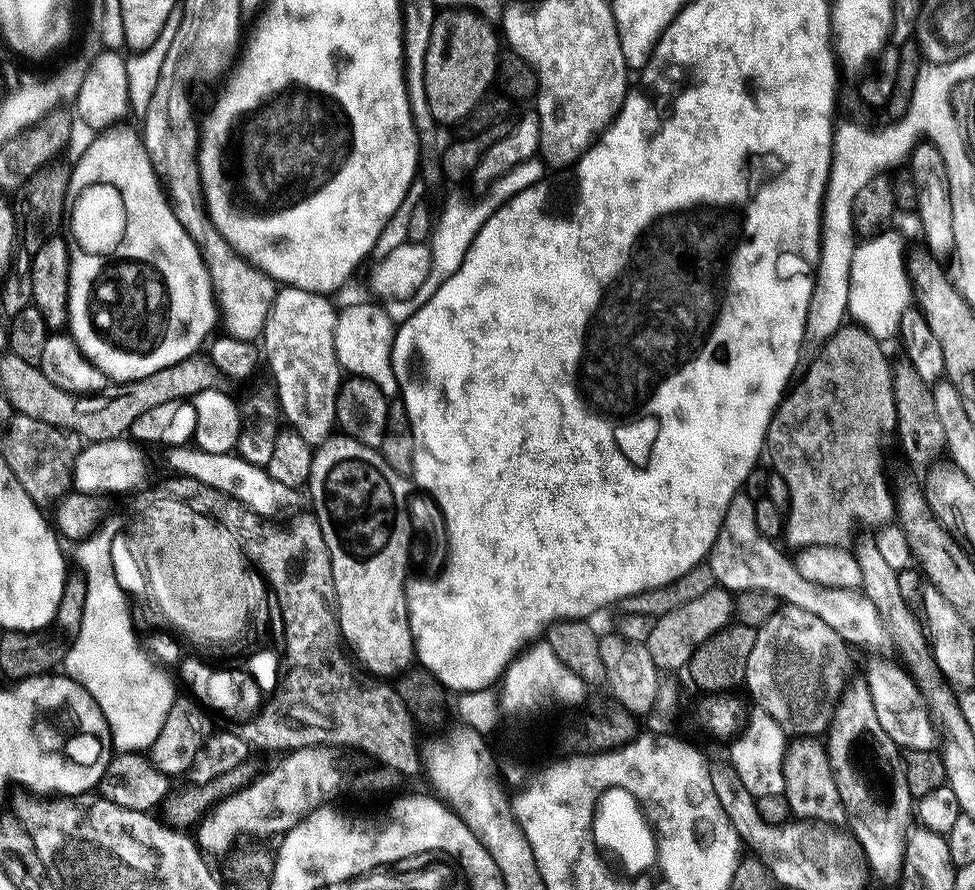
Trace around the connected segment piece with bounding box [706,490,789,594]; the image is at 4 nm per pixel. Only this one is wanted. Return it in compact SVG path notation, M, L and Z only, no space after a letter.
M742 490L736 492L734 498L730 498L730 506L726 506L722 526L706 557L708 569L717 585L727 588L733 594L769 592L772 588L772 566L784 566L789 559L760 532L755 518L755 506L756 501L751 500Z

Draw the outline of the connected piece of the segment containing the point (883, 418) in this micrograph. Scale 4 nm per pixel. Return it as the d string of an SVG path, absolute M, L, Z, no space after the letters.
M848 322L840 327L828 340L821 343L815 350L816 357L808 364L808 369L804 373L799 373L798 379L785 391L784 399L774 410L770 418L768 427L768 438L766 441L766 456L772 459L771 471L785 483L788 491L788 506L784 522L784 540L795 550L805 548L815 548L823 546L825 548L844 548L852 540L852 534L856 527L861 524L864 528L874 528L880 530L885 525L891 525L897 515L897 497L888 493L888 476L884 473L884 455L888 452L888 443L893 443L896 436L896 407L894 406L894 375L893 365L888 365L888 356L884 353L885 345L879 340L875 340L865 328L860 327L855 322Z

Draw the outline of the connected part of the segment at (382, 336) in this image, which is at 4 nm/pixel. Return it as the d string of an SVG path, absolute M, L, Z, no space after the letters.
M352 304L349 308L340 308L336 313L336 325L334 326L334 350L340 363L341 369L353 377L368 380L385 398L392 398L397 395L396 375L392 369L392 338L394 325L392 319L383 307L375 308L372 304Z

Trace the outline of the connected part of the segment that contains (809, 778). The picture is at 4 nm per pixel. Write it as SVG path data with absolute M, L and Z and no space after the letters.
M815 737L796 738L787 745L784 753L784 791L783 799L788 799L788 808L796 816L801 816L806 822L821 822L831 826L840 826L845 823L846 815L841 808L838 788L835 785L828 755L824 749L825 741Z

